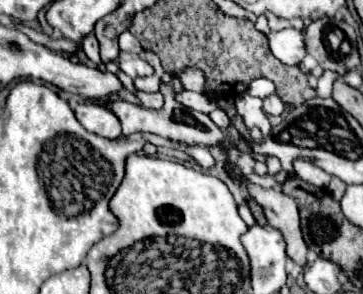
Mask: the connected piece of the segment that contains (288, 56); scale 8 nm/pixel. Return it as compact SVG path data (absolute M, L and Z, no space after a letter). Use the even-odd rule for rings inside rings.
M287 28L279 32L271 32L269 36L269 48L275 58L279 58L283 64L297 66L305 58L305 44L303 44L303 32Z

